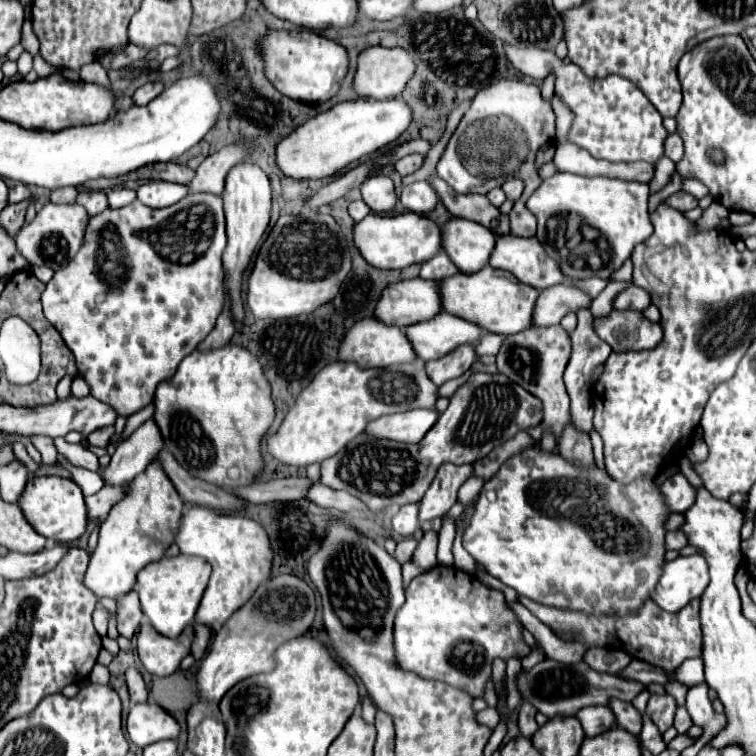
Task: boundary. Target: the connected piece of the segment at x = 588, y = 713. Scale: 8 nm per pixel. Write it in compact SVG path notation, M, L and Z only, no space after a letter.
M593 706L593 708L583 708L577 712L577 720L581 722L585 736L593 738L611 726L615 726L615 716L607 706Z

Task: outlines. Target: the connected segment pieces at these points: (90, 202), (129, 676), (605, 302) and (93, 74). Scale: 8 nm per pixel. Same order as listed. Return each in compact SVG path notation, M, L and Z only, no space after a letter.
M79 190L77 204L85 206L89 216L95 216L97 212L103 212L107 208L107 196L99 190Z
M129 668L129 670L125 672L125 682L127 682L129 696L131 696L131 702L133 702L133 704L145 702L145 700L147 700L147 688L145 688L145 682L143 682L141 674L139 674L135 668Z
M610 281L604 290L592 301L591 304L591 314L595 318L605 318L609 316L609 312L612 310L613 300L621 292L627 288L627 286L632 285L627 282Z
M93 62L93 64L87 64L85 68L79 70L79 78L83 82L95 82L95 84L101 84L101 86L111 86L109 84L109 78L107 78L107 72L103 70L103 66L99 62Z

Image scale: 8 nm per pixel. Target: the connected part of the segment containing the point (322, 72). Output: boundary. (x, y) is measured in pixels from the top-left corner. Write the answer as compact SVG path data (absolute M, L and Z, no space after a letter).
M281 30L265 36L265 70L269 72L269 82L283 96L305 104L323 104L339 92L349 72L349 60L347 50L339 42L327 40L311 30Z

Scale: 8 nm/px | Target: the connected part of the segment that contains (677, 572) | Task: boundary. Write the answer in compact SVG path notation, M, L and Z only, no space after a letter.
M697 554L695 556L679 556L671 562L665 562L663 574L661 574L657 586L653 588L651 600L665 612L679 612L691 600L699 598L701 592L707 588L707 584L709 584L709 572L707 572L705 560L701 560L701 556L697 556Z

